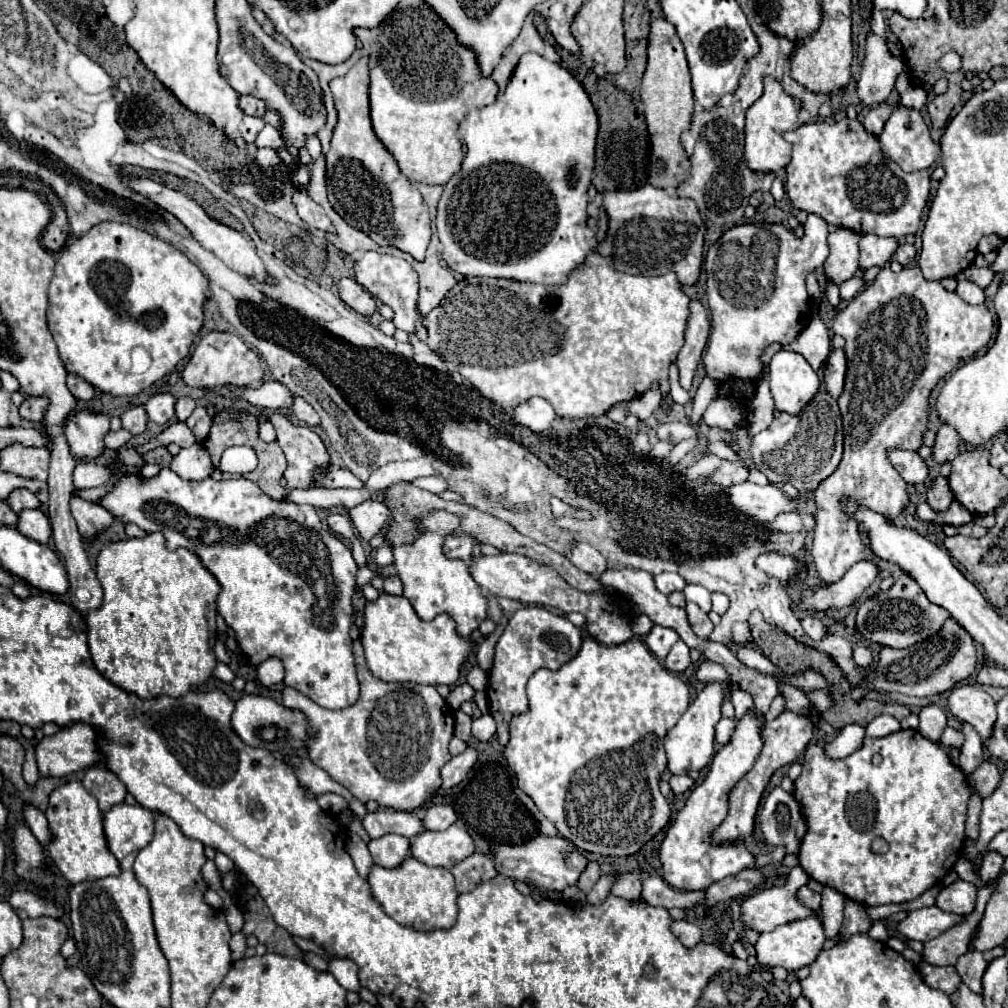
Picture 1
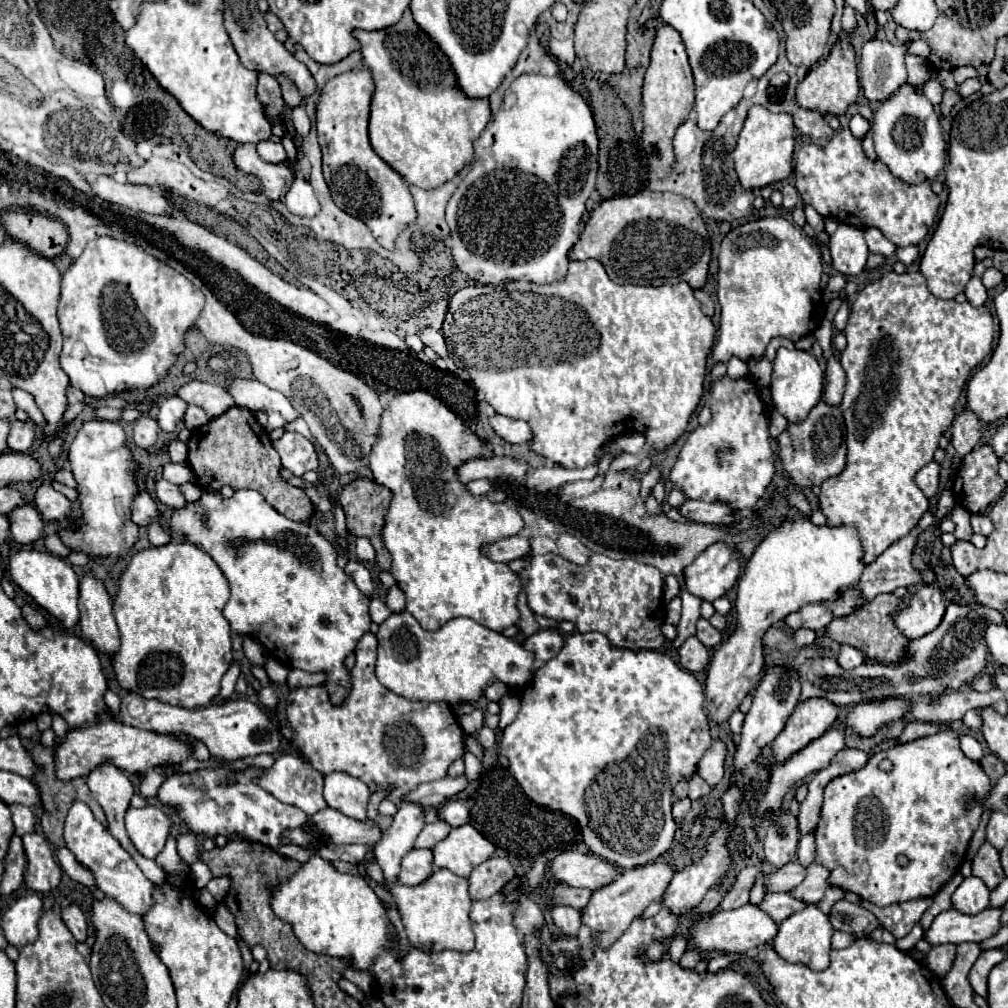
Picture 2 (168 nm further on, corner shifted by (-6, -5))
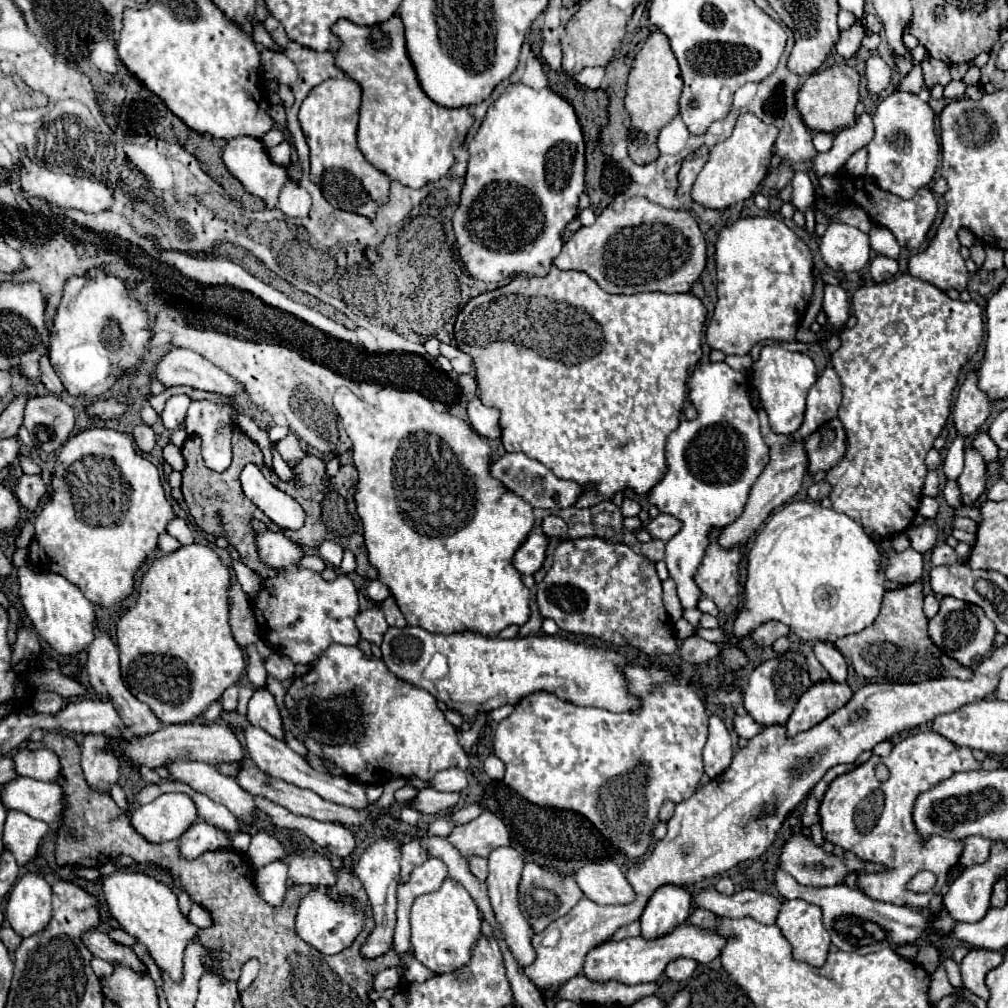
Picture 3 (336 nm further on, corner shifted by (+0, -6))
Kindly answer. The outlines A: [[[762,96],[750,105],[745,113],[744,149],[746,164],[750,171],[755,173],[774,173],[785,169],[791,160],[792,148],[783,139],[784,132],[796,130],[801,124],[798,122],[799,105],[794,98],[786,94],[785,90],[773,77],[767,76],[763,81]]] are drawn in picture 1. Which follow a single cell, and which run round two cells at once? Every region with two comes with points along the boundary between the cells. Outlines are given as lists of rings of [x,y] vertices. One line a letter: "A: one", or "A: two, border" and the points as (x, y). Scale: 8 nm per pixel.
A: one

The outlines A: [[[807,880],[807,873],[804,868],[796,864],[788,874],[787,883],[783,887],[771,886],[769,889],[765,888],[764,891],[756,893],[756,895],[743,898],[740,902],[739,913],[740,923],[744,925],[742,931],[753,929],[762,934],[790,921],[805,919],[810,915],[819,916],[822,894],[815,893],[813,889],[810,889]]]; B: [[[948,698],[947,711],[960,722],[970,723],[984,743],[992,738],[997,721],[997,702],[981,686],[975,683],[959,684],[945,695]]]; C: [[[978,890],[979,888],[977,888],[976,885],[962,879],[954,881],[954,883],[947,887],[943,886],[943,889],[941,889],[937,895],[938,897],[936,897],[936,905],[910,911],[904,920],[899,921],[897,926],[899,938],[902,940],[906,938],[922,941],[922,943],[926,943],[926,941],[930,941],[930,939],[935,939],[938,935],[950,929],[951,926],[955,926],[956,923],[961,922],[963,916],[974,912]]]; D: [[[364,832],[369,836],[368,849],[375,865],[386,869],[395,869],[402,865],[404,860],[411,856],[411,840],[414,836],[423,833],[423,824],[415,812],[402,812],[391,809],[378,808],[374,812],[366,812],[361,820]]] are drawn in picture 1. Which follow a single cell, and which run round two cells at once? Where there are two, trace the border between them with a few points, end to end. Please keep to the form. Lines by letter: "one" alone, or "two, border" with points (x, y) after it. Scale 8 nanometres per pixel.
A: two, border (806, 885), (804, 884), (796, 892), (796, 897), (805, 906), (818, 910)
B: one
C: two, border (935, 905), (947, 912), (956, 912), (963, 915)
D: two, border (411, 839), (399, 834), (387, 833), (369, 840)

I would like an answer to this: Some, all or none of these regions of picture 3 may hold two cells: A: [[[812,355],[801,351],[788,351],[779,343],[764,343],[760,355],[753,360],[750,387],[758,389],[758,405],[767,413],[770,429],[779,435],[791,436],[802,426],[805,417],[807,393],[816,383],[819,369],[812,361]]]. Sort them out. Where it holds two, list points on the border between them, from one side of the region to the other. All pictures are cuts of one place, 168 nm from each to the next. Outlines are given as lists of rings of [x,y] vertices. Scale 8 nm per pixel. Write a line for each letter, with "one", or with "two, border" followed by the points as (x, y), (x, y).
A: one

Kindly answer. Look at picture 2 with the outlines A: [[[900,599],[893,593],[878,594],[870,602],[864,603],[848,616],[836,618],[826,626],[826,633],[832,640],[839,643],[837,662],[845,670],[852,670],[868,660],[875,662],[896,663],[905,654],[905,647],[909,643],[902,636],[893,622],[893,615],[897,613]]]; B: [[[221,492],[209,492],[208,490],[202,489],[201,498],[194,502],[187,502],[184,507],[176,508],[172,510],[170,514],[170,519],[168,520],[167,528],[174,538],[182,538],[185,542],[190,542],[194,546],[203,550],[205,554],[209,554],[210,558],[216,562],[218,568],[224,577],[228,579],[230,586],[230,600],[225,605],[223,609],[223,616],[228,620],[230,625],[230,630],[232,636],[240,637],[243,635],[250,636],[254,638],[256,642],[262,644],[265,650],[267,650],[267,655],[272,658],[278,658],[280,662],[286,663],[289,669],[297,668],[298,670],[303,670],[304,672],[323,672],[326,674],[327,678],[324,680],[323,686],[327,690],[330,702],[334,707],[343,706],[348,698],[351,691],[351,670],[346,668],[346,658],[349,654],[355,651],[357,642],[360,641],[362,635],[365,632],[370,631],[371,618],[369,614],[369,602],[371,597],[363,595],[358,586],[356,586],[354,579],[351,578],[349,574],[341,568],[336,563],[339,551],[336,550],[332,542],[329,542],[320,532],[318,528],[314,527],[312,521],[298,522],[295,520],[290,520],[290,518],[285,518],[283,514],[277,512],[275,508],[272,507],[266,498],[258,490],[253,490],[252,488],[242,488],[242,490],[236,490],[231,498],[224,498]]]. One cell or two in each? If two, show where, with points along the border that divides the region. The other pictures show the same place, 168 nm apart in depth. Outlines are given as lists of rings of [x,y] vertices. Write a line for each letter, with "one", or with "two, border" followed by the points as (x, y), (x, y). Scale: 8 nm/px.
A: two, border (839, 645), (853, 645), (868, 659)
B: one

